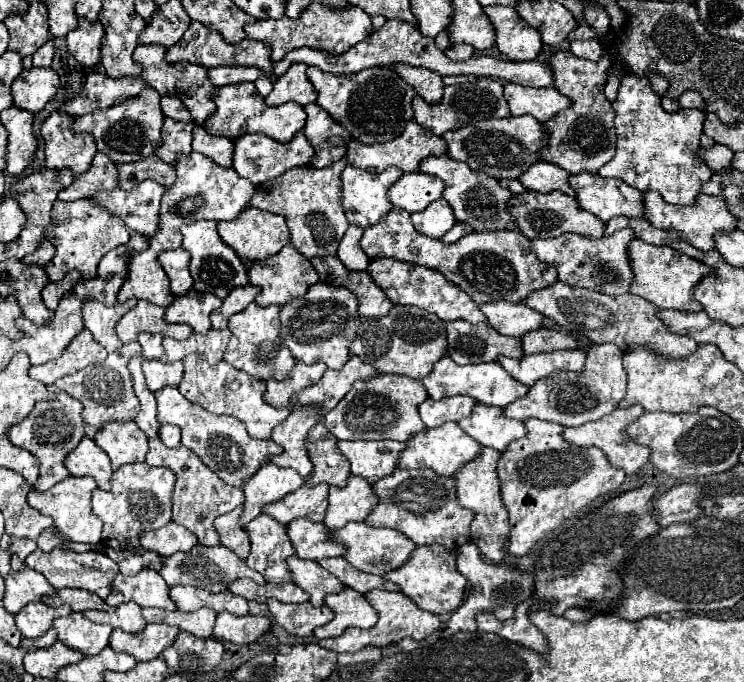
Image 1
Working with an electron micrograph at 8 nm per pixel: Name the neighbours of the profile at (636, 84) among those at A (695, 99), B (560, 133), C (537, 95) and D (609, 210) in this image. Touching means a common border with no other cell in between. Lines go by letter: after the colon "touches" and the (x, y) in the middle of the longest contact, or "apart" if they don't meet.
A: touches (693, 108)
B: touches (616, 138)
C: apart
D: touches (620, 180)

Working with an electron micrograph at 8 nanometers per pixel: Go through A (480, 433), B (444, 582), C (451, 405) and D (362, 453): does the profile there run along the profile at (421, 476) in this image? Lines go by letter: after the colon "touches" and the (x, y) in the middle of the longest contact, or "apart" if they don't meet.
A: apart
B: touches (437, 543)
C: apart
D: touches (384, 477)

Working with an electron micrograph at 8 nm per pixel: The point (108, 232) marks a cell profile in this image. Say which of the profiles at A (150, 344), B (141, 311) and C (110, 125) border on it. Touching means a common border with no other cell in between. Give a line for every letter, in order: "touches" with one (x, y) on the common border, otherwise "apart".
A: apart
B: apart
C: apart

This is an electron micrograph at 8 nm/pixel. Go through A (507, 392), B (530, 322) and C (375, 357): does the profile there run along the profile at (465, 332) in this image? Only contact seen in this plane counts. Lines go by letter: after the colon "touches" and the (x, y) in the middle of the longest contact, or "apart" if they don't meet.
A: touches (467, 363)
B: touches (499, 332)
C: touches (445, 338)

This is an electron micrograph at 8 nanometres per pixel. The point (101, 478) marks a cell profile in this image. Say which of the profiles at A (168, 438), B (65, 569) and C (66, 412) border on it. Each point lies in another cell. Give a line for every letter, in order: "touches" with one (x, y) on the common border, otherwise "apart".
A: apart
B: apart
C: touches (67, 454)

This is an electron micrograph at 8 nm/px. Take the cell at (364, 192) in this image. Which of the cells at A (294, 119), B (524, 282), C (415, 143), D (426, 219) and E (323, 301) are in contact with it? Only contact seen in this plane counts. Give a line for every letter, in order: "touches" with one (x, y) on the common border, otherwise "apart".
A: apart
B: touches (379, 219)
C: touches (373, 172)
D: apart
E: apart

